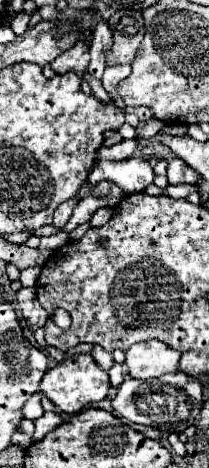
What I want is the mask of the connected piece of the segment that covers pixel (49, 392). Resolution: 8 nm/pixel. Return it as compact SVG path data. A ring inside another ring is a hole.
M77 354L73 358L65 358L55 368L49 368L41 380L41 392L65 414L77 414L93 402L107 398L111 384L107 372L93 360L91 354Z

